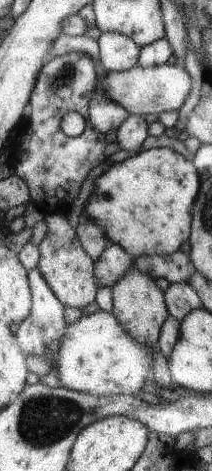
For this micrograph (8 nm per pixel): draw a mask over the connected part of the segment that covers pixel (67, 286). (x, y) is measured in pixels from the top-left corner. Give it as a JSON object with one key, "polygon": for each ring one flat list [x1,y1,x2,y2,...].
{"polygon":[[49,211,44,221,47,224,47,233,37,246,39,259,36,268,60,304,82,311,82,308,94,302,96,296,97,284,94,284,95,276,92,276,92,264,95,262,92,262,90,256,80,248,79,238,76,238,74,230,68,226,64,218,56,216,56,211]]}

